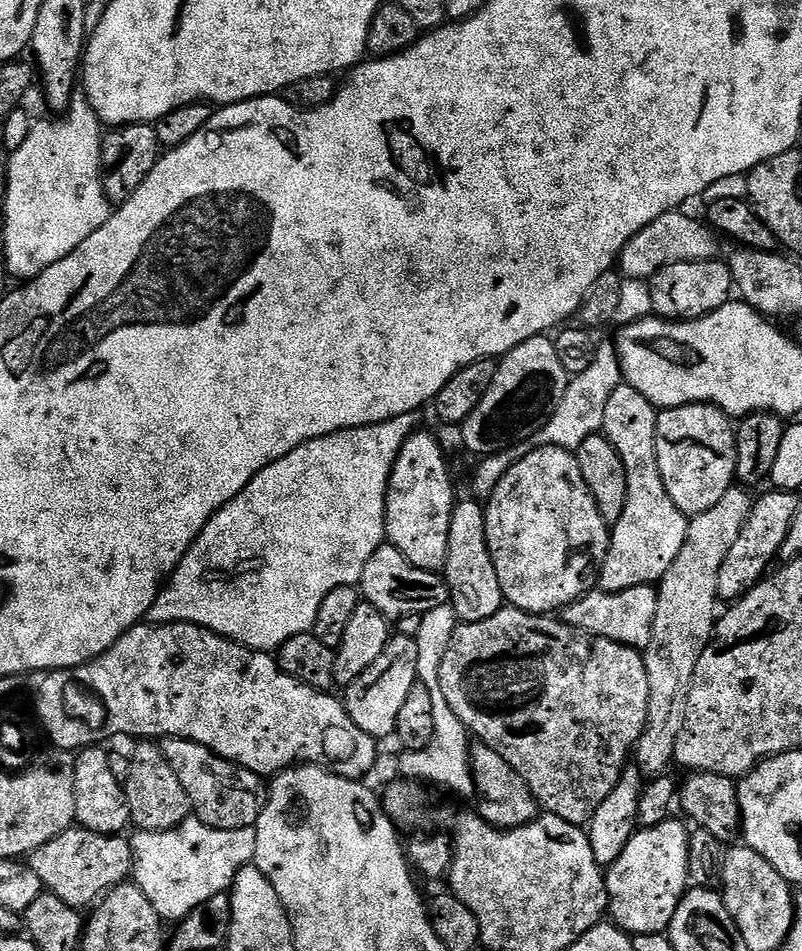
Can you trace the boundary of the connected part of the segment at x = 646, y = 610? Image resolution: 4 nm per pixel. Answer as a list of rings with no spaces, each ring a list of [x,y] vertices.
[[[651,584],[634,586],[621,592],[589,591],[581,600],[575,600],[563,609],[562,619],[572,628],[579,628],[591,636],[601,636],[619,644],[629,644],[631,648],[643,650],[650,642],[650,630],[654,614],[658,610],[657,589]]]

